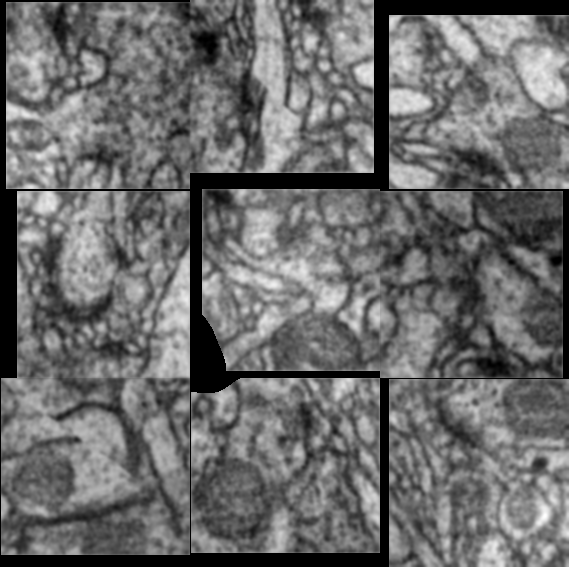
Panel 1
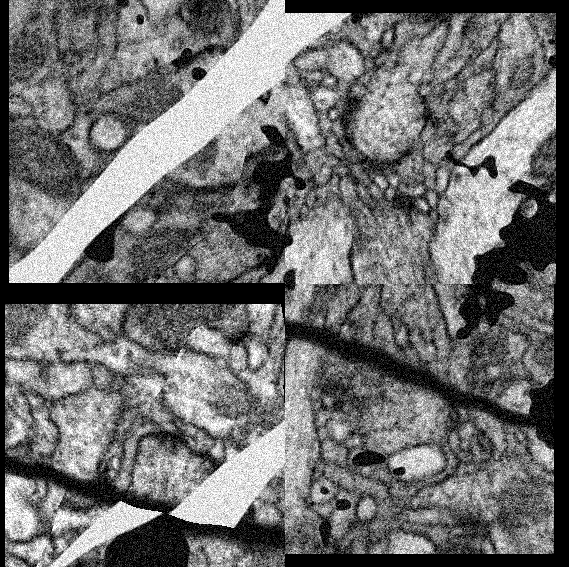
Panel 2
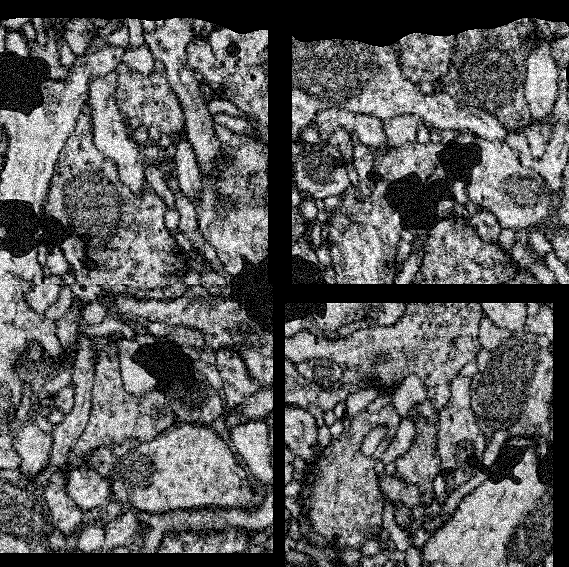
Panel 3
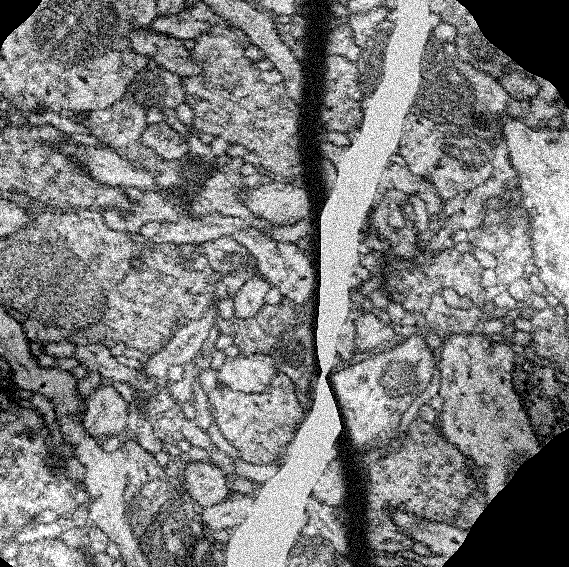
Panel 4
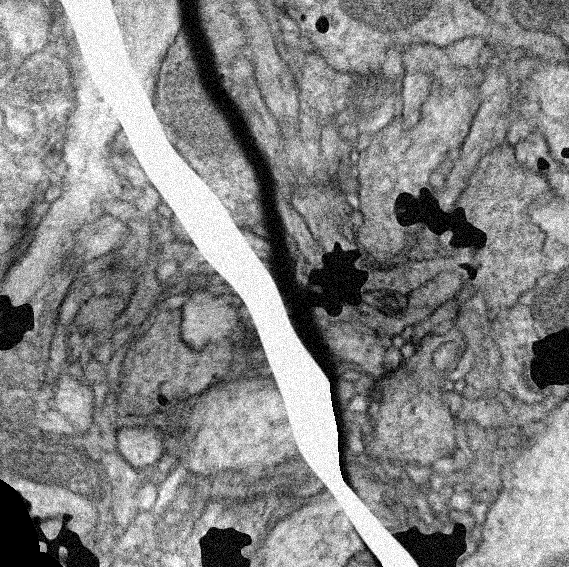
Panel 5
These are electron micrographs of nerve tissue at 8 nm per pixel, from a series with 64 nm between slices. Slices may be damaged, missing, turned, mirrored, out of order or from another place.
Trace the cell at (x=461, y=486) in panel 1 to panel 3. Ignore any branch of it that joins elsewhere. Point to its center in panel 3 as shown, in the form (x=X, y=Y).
(x=233, y=216)

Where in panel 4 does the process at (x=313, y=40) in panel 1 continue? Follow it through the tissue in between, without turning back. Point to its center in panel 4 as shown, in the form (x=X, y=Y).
(x=62, y=349)

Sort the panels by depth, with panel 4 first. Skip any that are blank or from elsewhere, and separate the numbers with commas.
4, 5, 3, 2, 1

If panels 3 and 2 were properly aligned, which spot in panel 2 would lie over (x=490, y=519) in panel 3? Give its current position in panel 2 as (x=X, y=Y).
(x=529, y=132)

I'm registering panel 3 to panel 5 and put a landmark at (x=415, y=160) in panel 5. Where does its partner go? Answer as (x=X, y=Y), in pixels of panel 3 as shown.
(x=379, y=221)

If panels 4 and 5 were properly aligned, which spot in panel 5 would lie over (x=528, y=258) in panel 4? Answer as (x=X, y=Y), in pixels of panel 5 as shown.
(x=494, y=490)

